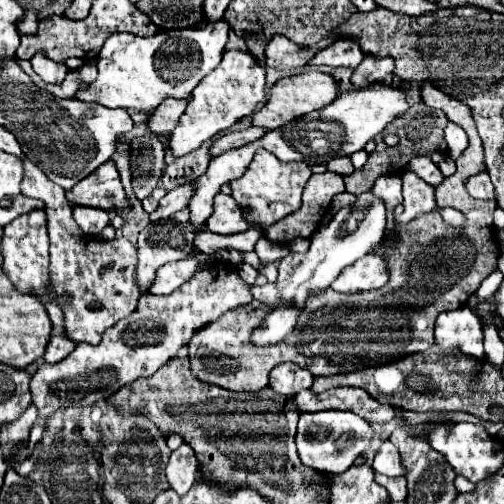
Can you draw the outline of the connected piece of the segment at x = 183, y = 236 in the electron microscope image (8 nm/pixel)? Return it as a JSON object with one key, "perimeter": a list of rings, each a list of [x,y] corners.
{"perimeter":[[[159,220],[157,224],[149,224],[141,234],[137,242],[137,280],[141,286],[141,292],[149,288],[153,282],[153,276],[157,268],[161,268],[167,262],[175,262],[185,258],[193,248],[193,232],[179,224],[169,220]]]}

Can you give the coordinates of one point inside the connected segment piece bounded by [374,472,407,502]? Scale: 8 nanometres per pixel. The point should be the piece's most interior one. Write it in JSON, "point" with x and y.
{"point":[397,487]}

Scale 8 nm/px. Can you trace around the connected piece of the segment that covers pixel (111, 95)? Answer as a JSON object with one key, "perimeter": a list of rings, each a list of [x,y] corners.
{"perimeter":[[[223,18],[217,22],[205,22],[197,28],[185,30],[167,30],[157,32],[155,36],[133,36],[133,34],[113,34],[105,40],[101,52],[97,57],[97,78],[86,90],[78,90],[75,98],[87,102],[97,103],[105,108],[125,108],[125,110],[139,110],[139,112],[153,112],[157,104],[165,98],[189,98],[193,88],[221,62],[221,54],[227,44],[227,34],[230,27]]]}

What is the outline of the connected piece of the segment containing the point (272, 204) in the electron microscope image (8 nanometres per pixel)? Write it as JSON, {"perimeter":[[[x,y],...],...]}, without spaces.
{"perimeter":[[[257,150],[247,172],[239,180],[231,182],[233,198],[241,204],[241,208],[245,208],[245,216],[249,216],[251,224],[259,224],[265,228],[265,226],[285,218],[287,214],[299,210],[301,192],[303,192],[309,176],[311,176],[311,168],[305,162],[285,164],[285,162],[277,160],[271,152]]]}

